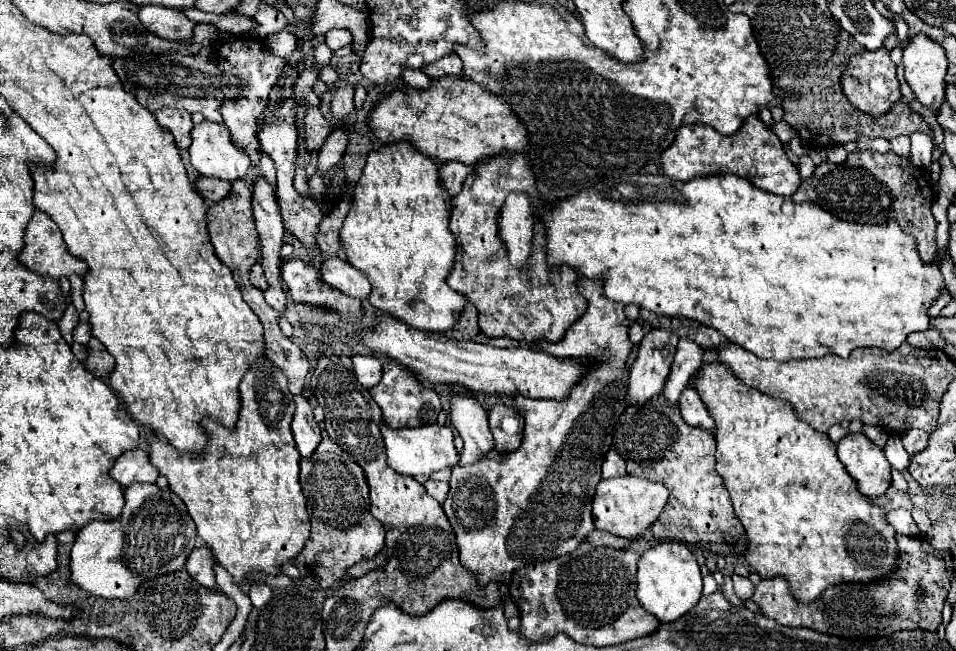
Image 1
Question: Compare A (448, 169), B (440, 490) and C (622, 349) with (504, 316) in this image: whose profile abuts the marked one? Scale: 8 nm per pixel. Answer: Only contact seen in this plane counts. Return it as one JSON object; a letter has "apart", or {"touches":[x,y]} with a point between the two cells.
{"A":{"touches":[465,179]},"B":"apart","C":{"touches":[574,321]}}

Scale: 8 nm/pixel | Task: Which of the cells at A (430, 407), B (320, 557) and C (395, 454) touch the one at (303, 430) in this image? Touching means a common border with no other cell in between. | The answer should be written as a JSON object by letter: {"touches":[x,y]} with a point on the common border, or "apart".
{"A":"apart","B":{"touches":[313,452]},"C":"apart"}

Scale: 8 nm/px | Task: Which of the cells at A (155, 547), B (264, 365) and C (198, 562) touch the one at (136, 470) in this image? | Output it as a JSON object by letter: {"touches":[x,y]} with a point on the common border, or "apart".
{"A":{"touches":[140,481]},"B":{"touches":[153,464]},"C":"apart"}

